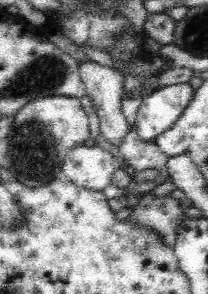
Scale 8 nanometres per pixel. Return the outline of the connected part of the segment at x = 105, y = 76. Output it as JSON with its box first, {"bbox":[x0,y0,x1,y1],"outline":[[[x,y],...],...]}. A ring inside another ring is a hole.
{"bbox":[79,61,129,149],"outline":[[[94,61],[80,64],[79,67],[87,96],[100,118],[99,134],[119,149],[129,131],[121,107],[124,77],[120,71],[98,65]]]}

